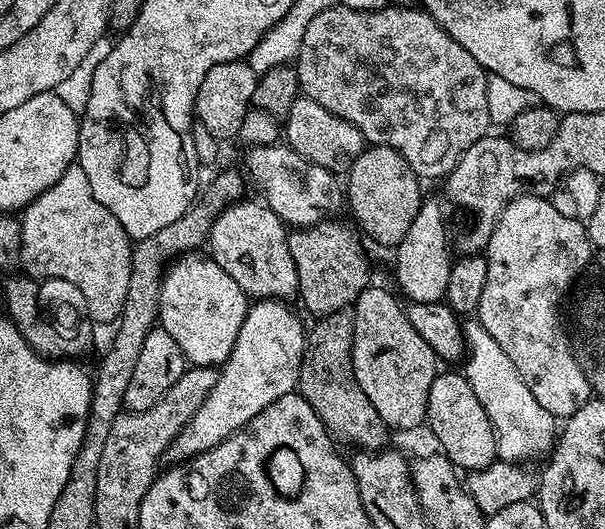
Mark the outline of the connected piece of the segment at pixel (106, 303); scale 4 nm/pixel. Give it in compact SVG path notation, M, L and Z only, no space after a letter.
M79 161L70 164L66 173L62 173L62 177L58 177L50 189L46 189L29 207L24 208L19 220L22 229L23 270L29 276L40 279L71 281L75 287L82 289L88 317L93 324L115 324L126 301L126 289L132 276L134 243L129 239L126 229L118 225L118 217L114 217L114 213L110 213L110 209L94 197L90 181L86 181L86 173L82 173Z

